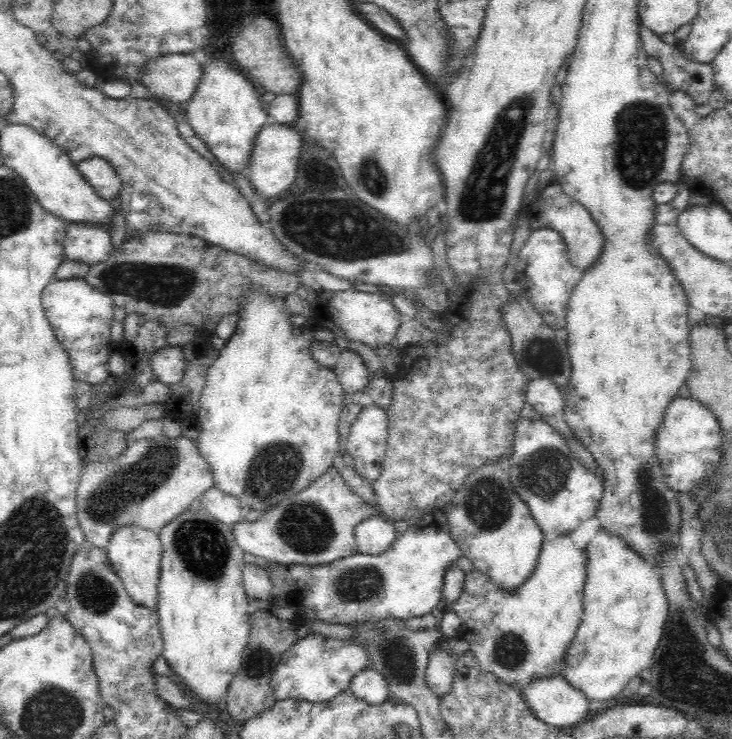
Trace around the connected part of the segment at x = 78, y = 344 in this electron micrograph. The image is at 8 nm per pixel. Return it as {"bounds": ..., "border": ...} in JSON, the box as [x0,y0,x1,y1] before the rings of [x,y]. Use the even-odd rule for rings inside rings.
{"bounds":[41,279,113,385],"border":[[[70,279],[70,280],[54,280],[50,284],[46,285],[45,291],[42,295],[41,303],[45,308],[46,318],[49,320],[50,326],[53,328],[54,335],[57,336],[58,341],[64,345],[66,352],[68,353],[70,359],[70,365],[72,365],[73,377],[76,380],[84,380],[84,382],[88,382],[90,385],[102,384],[108,377],[113,376],[108,371],[108,359],[111,355],[111,347],[108,345],[110,341],[112,341],[110,337],[110,324],[113,321],[113,300],[104,292],[98,292],[93,286],[90,286],[85,279]]]}

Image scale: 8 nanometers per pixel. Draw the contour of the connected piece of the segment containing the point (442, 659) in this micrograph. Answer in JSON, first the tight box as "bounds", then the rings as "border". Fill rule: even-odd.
{"bounds":[425,645,455,698],"border":[[[436,645],[430,653],[425,679],[436,696],[442,698],[452,688],[455,666],[446,649]]]}

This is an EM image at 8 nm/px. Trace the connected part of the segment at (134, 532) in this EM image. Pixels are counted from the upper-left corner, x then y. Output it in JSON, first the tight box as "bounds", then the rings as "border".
{"bounds":[107,525,161,609],"border":[[[136,525],[116,527],[109,540],[107,550],[111,567],[130,599],[139,607],[156,609],[158,600],[158,582],[160,582],[161,540],[159,533],[142,529]]]}

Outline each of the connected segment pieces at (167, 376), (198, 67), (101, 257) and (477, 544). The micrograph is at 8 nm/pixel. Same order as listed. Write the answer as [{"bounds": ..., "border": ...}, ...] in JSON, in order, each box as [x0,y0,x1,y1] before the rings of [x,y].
[{"bounds":[150,346,186,385],"border":[[[170,346],[160,348],[152,356],[150,365],[152,365],[156,380],[166,385],[176,384],[184,376],[184,370],[186,370],[186,357],[184,357],[183,348]]]},{"bounds":[140,54,202,105],"border":[[[170,54],[148,60],[140,72],[140,84],[154,97],[177,105],[186,105],[202,76],[202,64],[188,54]]]},{"bounds":[63,223,113,266],"border":[[[70,223],[63,242],[63,259],[90,266],[105,263],[113,249],[110,233],[94,223]]]},{"bounds":[442,461,544,591],"border":[[[506,461],[490,462],[490,464],[484,464],[482,468],[474,470],[464,480],[460,490],[454,493],[450,504],[442,508],[442,512],[446,515],[450,534],[460,544],[461,554],[468,560],[472,560],[474,569],[486,574],[496,587],[513,591],[522,584],[526,584],[526,580],[529,580],[530,576],[534,574],[534,567],[544,538],[538,523],[531,516],[528,506],[512,488]]]}]

